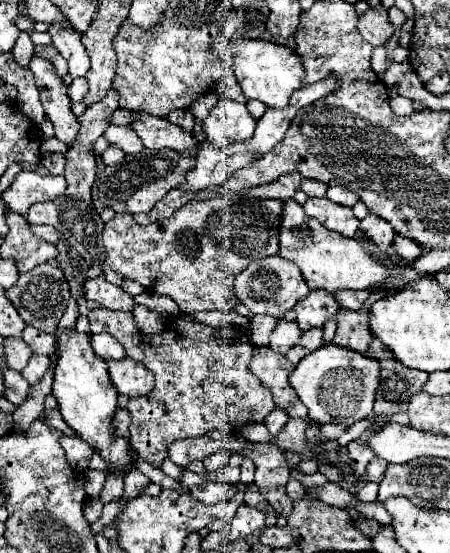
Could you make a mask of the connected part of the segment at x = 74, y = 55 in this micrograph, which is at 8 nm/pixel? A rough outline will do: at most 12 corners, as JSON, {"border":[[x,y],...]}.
{"border":[[50,24],[54,48],[68,60],[72,78],[90,68],[82,34]]}

